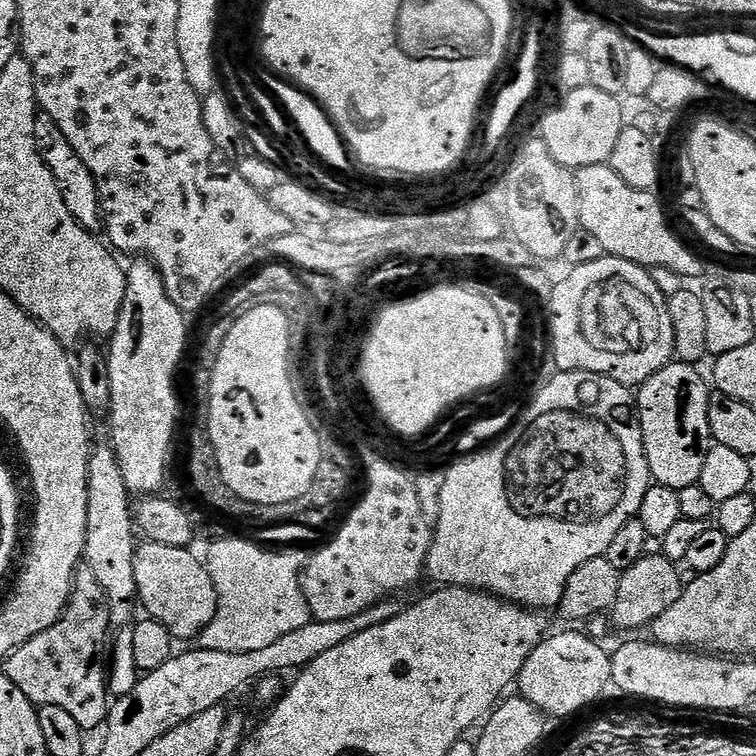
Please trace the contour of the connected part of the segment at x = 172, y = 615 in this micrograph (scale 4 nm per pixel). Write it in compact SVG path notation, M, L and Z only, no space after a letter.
M144 542L136 549L134 558L134 578L136 579L136 591L139 603L142 605L149 617L153 620L160 620L172 631L177 641L195 641L200 633L214 622L218 610L218 585L212 580L211 571L192 553L188 548L175 548L174 546L162 546Z

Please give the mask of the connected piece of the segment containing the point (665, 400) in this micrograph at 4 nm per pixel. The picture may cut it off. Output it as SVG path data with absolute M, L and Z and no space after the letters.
M673 362L658 370L638 388L638 411L648 469L655 483L664 488L682 489L700 483L706 454L713 446L708 397L710 384L700 377L701 369Z

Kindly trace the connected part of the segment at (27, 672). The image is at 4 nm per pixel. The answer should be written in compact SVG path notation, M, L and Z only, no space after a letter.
M81 566L76 570L72 594L58 622L38 634L38 638L26 642L26 646L14 650L14 654L3 661L3 675L8 676L32 704L59 706L75 718L85 733L92 734L95 728L103 729L108 718L112 631L112 614L102 585L87 566Z

